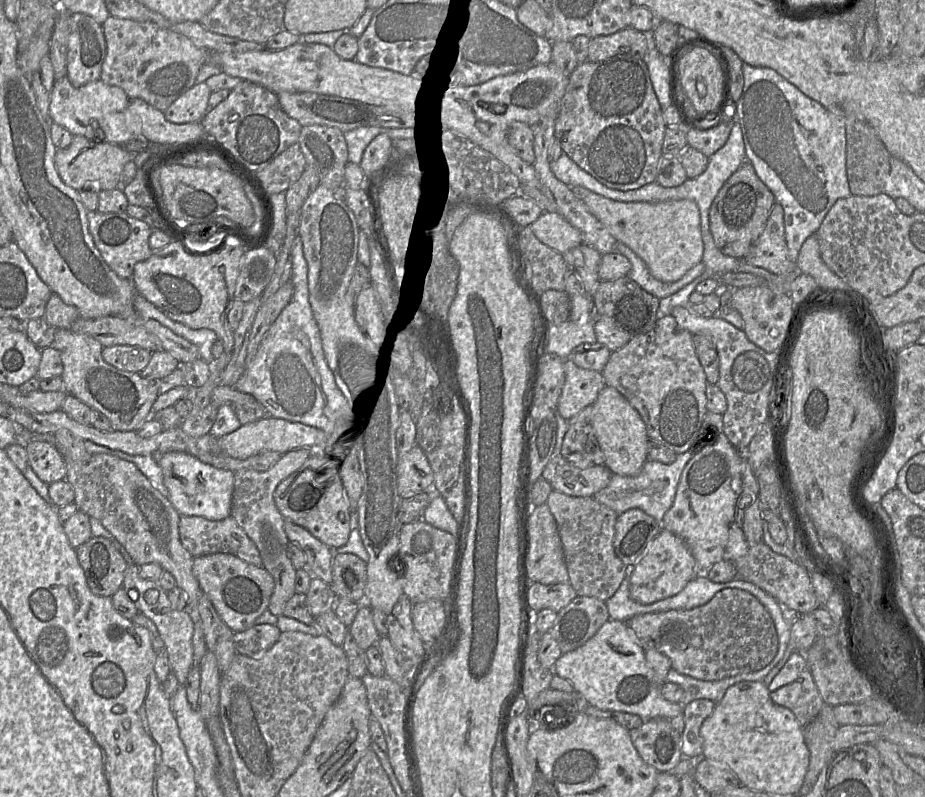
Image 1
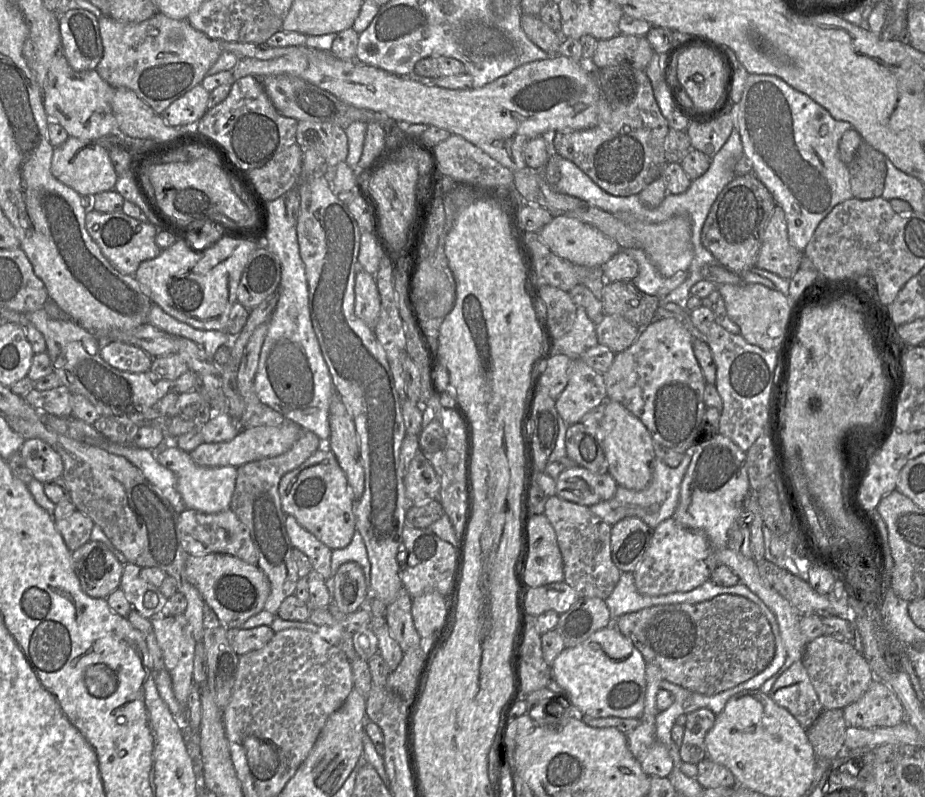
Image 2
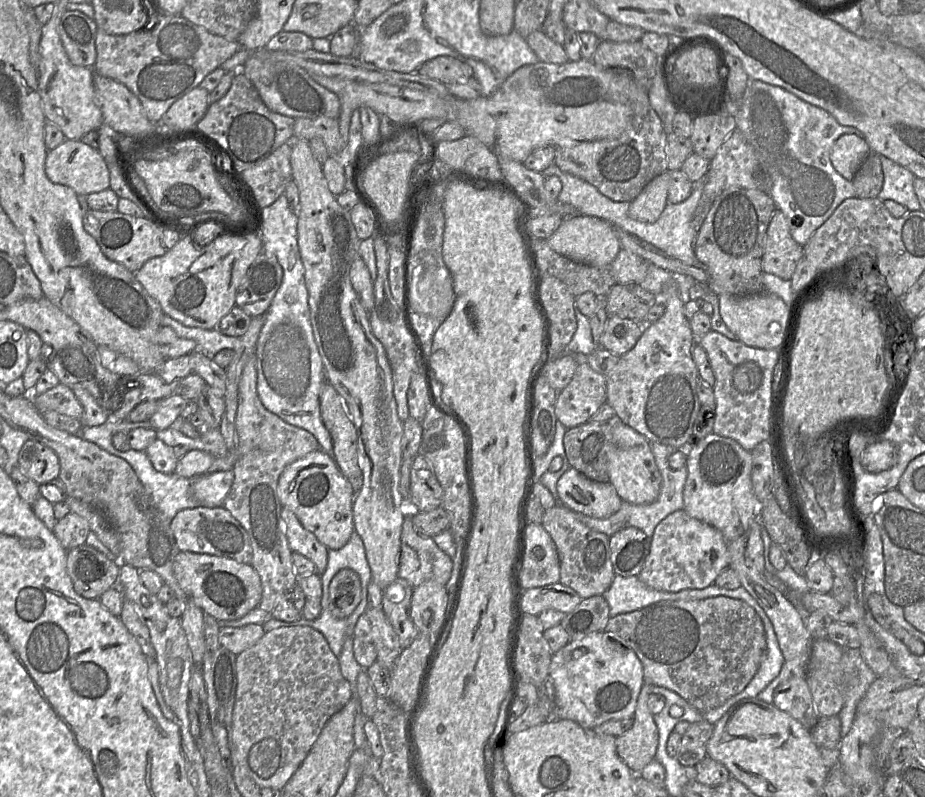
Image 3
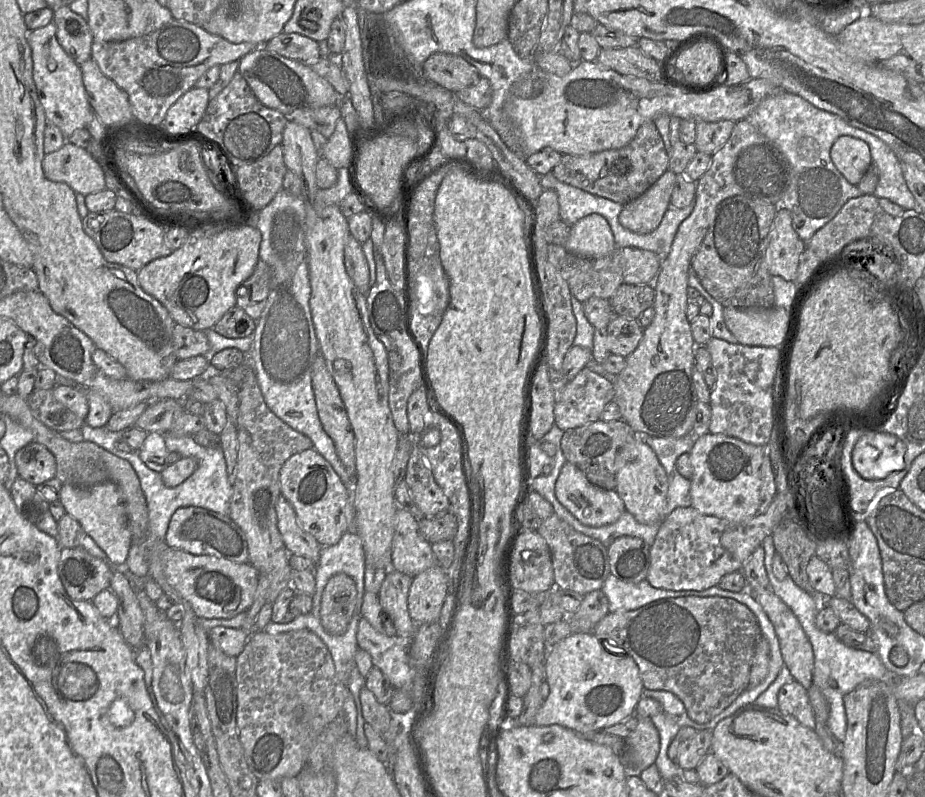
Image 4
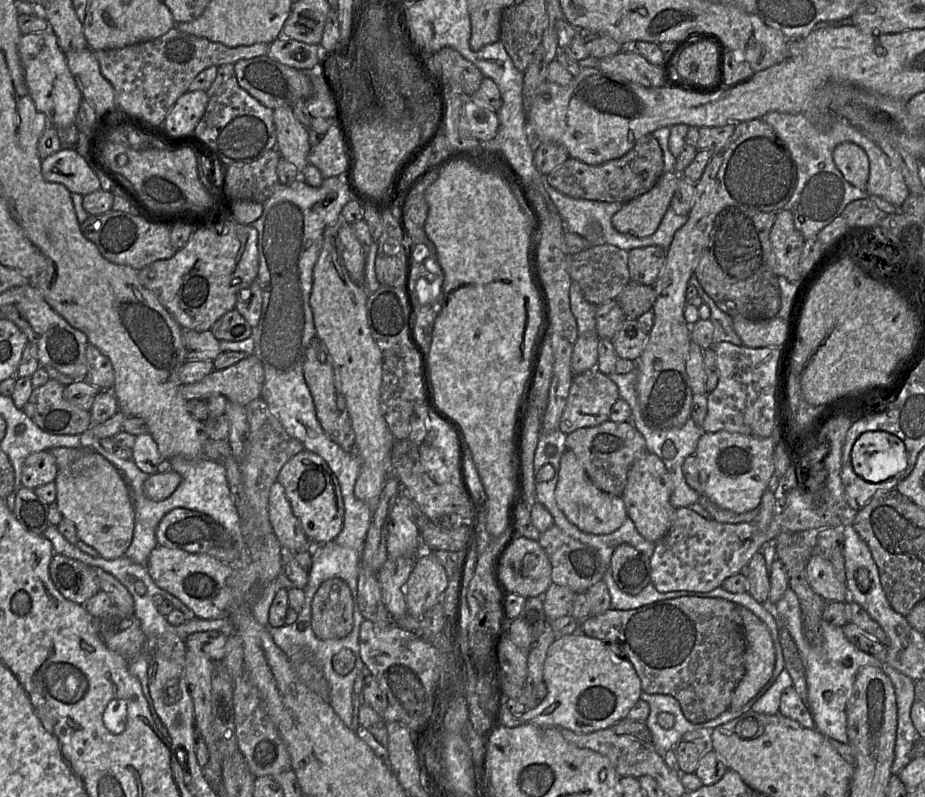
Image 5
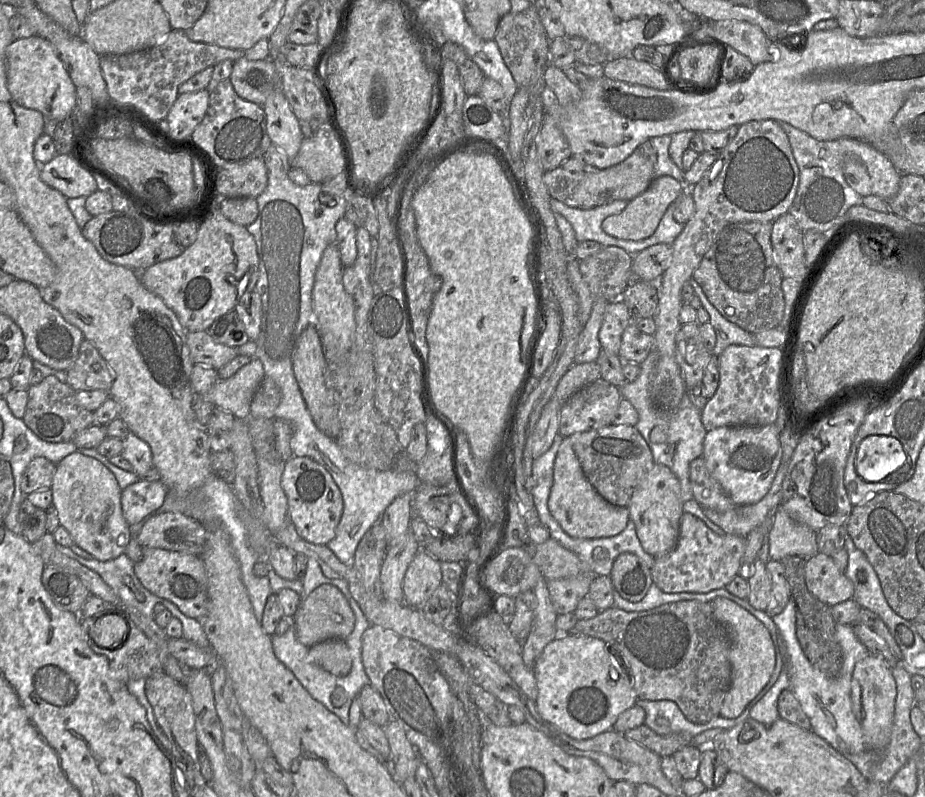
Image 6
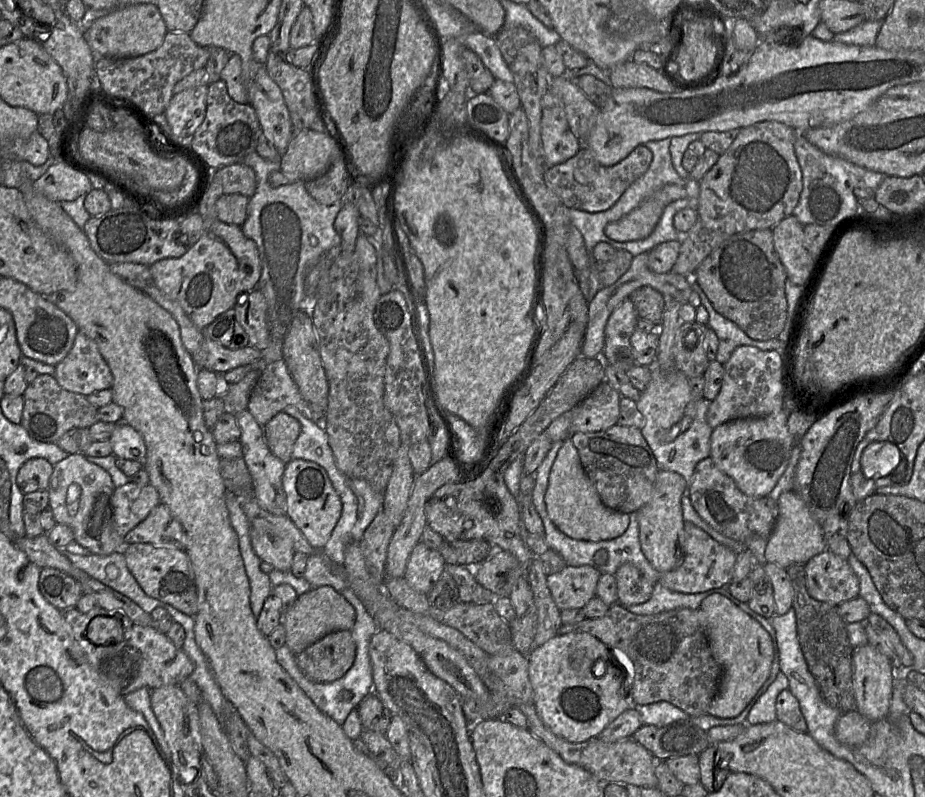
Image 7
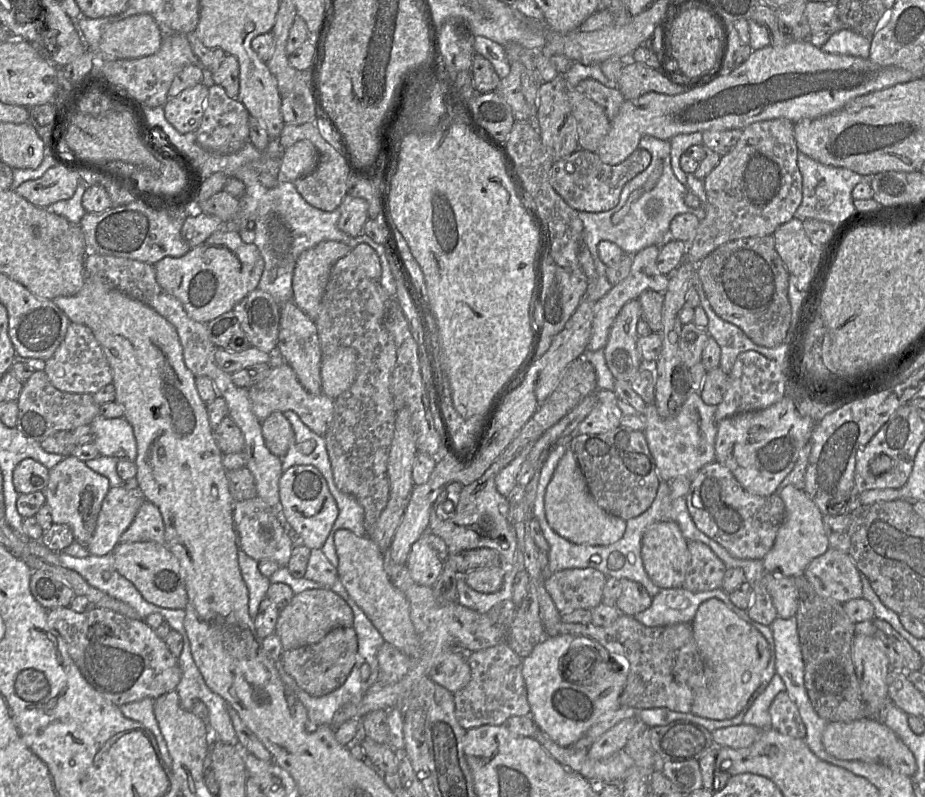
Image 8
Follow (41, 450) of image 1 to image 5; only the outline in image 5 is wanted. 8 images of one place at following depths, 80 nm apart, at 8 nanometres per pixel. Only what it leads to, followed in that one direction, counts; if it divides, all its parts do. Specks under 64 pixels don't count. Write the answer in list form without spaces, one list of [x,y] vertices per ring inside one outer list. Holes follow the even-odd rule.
[[[49,451],[31,453],[22,465],[22,486],[33,490],[38,486],[53,482],[57,471],[55,457]]]

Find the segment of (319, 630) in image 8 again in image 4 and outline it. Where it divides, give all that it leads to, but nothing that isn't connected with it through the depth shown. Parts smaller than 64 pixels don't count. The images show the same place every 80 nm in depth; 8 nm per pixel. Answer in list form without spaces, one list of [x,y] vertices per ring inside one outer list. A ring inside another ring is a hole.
[[[340,573],[326,584],[320,607],[321,624],[331,635],[345,633],[357,603],[357,588],[354,580]]]

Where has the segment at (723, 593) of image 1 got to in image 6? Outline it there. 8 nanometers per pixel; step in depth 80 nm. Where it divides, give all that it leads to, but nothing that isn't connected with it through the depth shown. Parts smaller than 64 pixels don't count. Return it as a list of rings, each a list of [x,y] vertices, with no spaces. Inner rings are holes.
[[[683,600],[640,612],[627,612],[613,606],[591,619],[579,620],[569,633],[601,639],[614,649],[633,674],[633,687],[638,699],[671,700],[689,721],[696,724],[704,724],[720,716],[731,684],[730,638],[724,626],[715,619],[710,602]]]

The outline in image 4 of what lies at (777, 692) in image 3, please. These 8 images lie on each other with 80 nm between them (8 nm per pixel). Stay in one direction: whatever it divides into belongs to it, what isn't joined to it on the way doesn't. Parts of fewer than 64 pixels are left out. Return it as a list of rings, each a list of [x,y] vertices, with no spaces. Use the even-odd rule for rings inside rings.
[[[797,681],[783,685],[778,692],[778,709],[796,718],[807,728],[815,729],[816,722],[808,691]]]

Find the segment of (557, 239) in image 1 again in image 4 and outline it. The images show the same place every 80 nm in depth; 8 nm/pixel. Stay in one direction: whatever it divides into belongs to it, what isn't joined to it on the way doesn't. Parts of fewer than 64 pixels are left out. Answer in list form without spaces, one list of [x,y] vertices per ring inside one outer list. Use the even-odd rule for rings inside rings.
[[[590,214],[572,225],[563,247],[588,259],[602,258],[617,248],[608,222],[599,214]]]

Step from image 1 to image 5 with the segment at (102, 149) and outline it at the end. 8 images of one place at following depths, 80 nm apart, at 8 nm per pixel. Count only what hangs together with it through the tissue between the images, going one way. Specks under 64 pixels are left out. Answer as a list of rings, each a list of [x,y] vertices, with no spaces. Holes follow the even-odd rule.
[[[61,148],[42,160],[41,171],[48,182],[60,183],[71,192],[87,195],[101,189],[95,165],[75,150]]]

